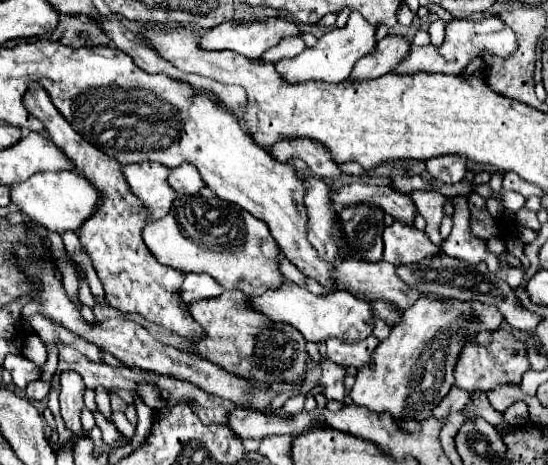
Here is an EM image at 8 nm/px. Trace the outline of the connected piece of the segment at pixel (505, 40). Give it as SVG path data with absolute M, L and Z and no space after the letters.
M486 17L486 19L452 19L446 25L446 39L440 47L434 45L426 45L426 47L412 47L410 55L406 57L404 63L400 63L394 71L398 73L418 73L418 71L426 71L426 73L462 73L464 67L478 57L478 51L490 51L498 57L508 57L516 51L516 35L514 31L502 23L496 17Z

